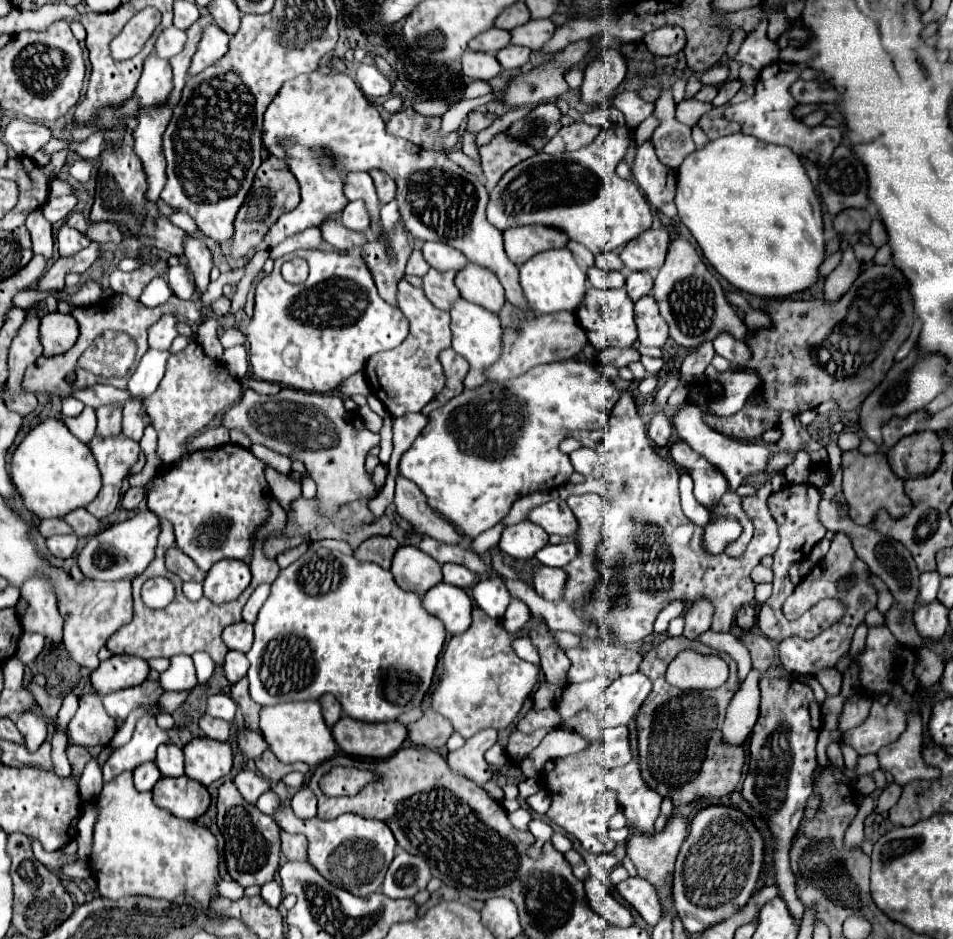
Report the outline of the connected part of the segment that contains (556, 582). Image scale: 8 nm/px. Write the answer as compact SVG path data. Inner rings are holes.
M545 565L535 567L531 577L533 577L535 591L543 599L549 599L549 601L559 599L559 593L563 591L563 585L565 585L565 579L567 579L563 569L553 569L553 567L545 567Z

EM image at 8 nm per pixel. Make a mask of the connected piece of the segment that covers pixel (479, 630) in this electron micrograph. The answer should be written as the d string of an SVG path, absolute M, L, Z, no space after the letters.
M475 607L471 627L447 643L443 679L431 697L431 705L437 713L447 717L465 739L487 727L505 729L511 725L525 699L535 691L539 667L519 659L511 649L511 641L515 637L526 637L541 621L545 622L542 617L531 616L515 635L511 635L503 629L501 621L491 621L491 617Z

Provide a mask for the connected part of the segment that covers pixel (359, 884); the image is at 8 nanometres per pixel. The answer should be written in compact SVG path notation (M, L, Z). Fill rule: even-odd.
M279 805L279 809L273 813L273 819L277 821L277 825L285 831L291 833L303 833L309 841L309 849L307 849L307 857L309 863L333 885L347 889L353 895L369 895L381 889L385 871L389 867L389 863L395 857L395 837L391 833L391 829L387 829L385 823L381 821L373 821L373 819L363 819L359 815L339 815L331 821L323 821L323 819L299 819L291 809L287 809L285 805ZM333 851L341 853L337 857L331 857Z

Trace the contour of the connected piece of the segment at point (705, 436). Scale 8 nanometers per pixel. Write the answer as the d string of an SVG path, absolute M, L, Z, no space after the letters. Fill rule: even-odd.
M685 403L677 409L677 413L671 417L673 429L677 431L677 435L689 443L697 453L701 453L713 467L717 467L727 483L729 483L729 491L737 491L737 487L741 485L747 475L753 473L763 473L767 467L767 459L769 459L769 447L765 443L747 443L747 441L735 441L731 437L721 435L719 431L711 429L703 419L701 419L701 409L697 405Z

